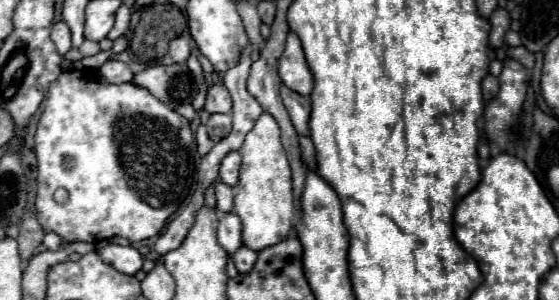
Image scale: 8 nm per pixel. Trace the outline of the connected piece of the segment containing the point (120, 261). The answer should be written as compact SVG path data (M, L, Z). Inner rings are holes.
M109 243L107 247L103 247L99 251L99 255L101 255L101 259L105 263L113 265L117 271L127 273L127 275L135 275L141 269L141 265L143 265L141 253L135 247L131 247L131 245L121 247L117 243Z

